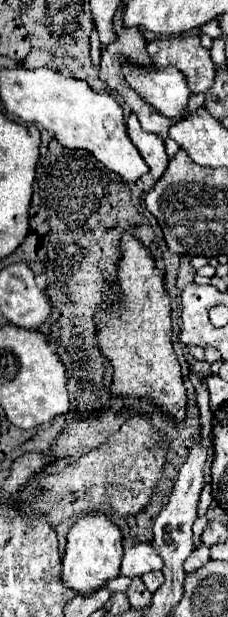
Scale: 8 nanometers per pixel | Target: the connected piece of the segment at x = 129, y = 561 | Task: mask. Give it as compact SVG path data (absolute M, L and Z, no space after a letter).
M142 542L124 552L120 574L134 578L134 576L142 576L146 572L154 572L162 568L164 568L164 560L158 556L156 548L148 542Z

